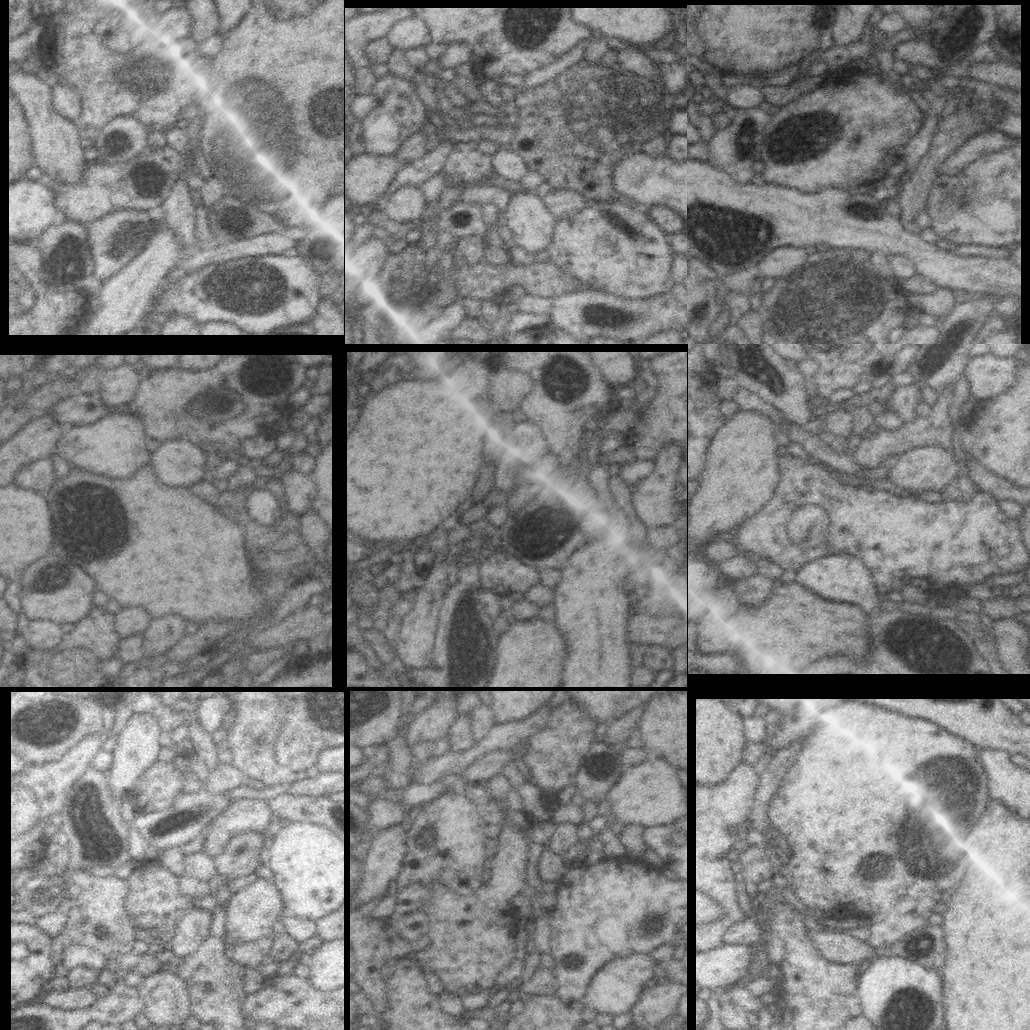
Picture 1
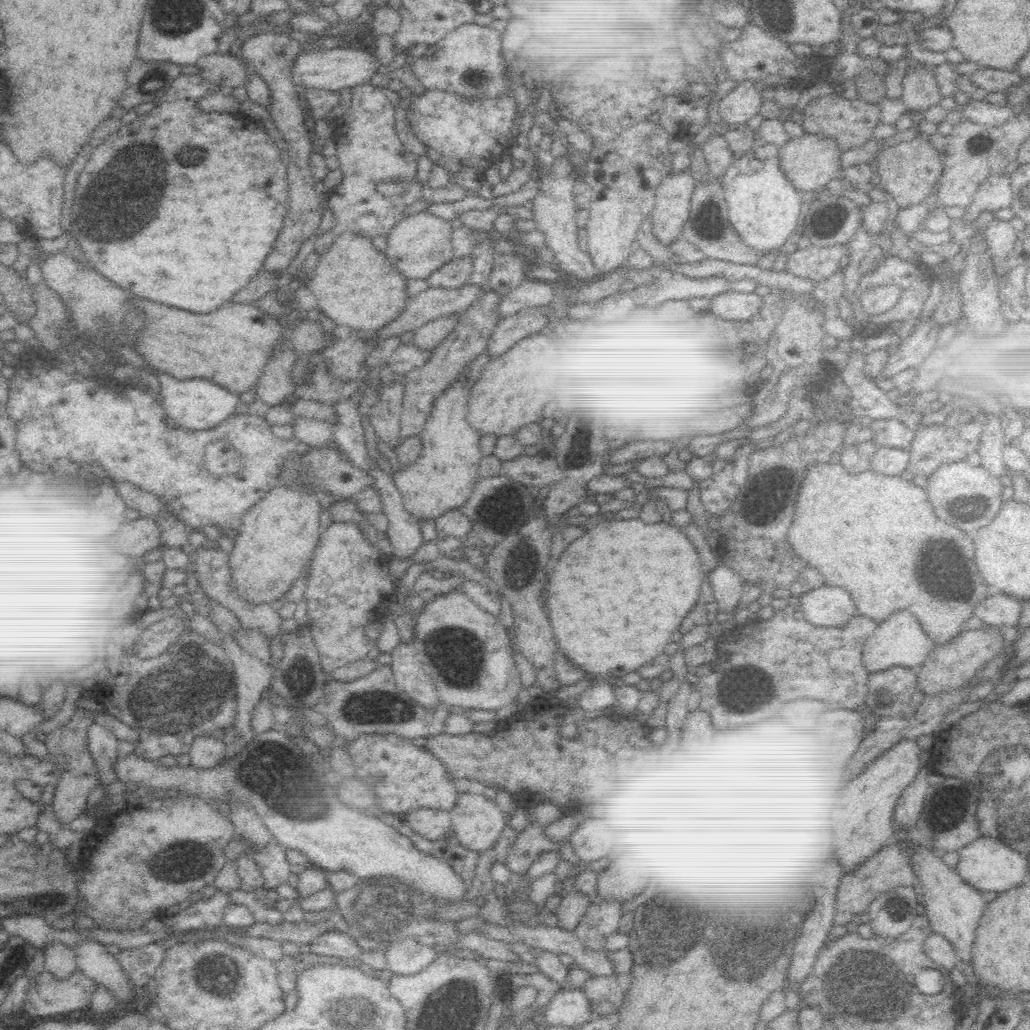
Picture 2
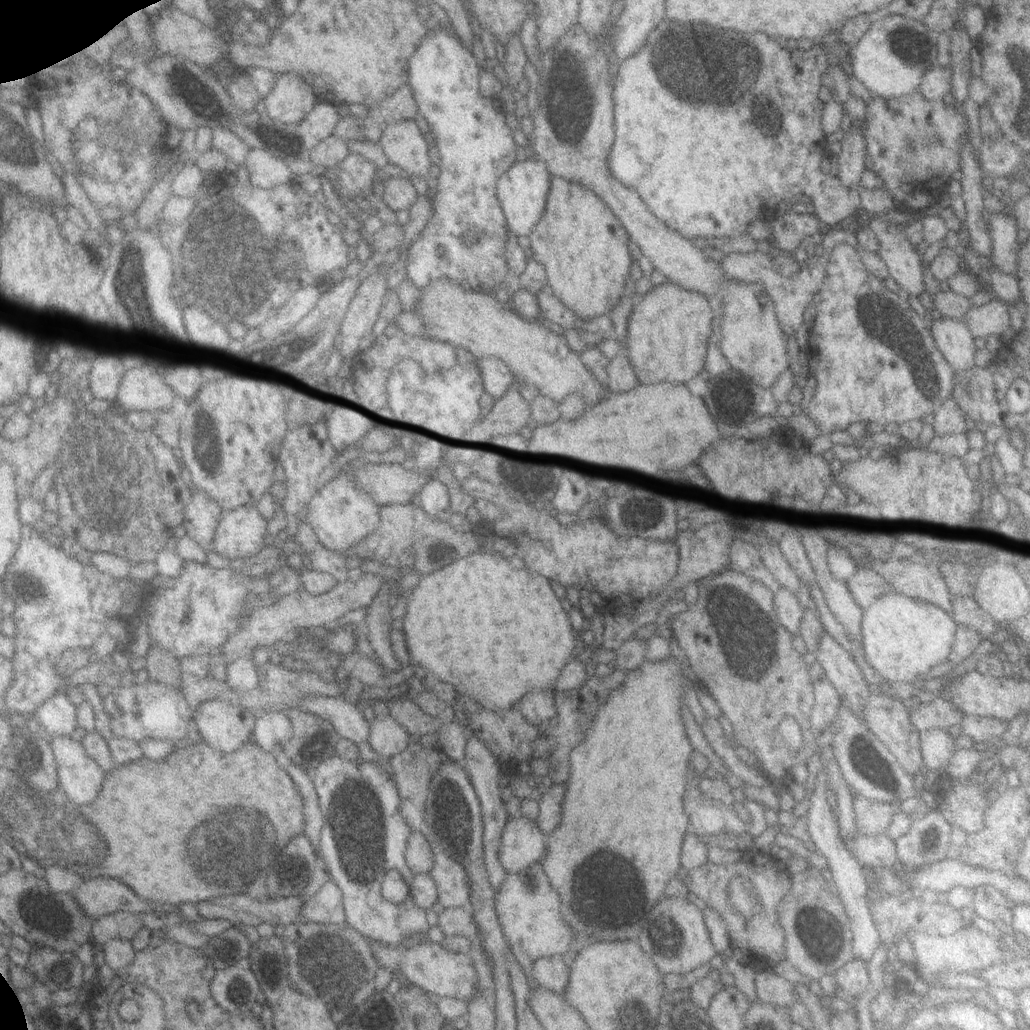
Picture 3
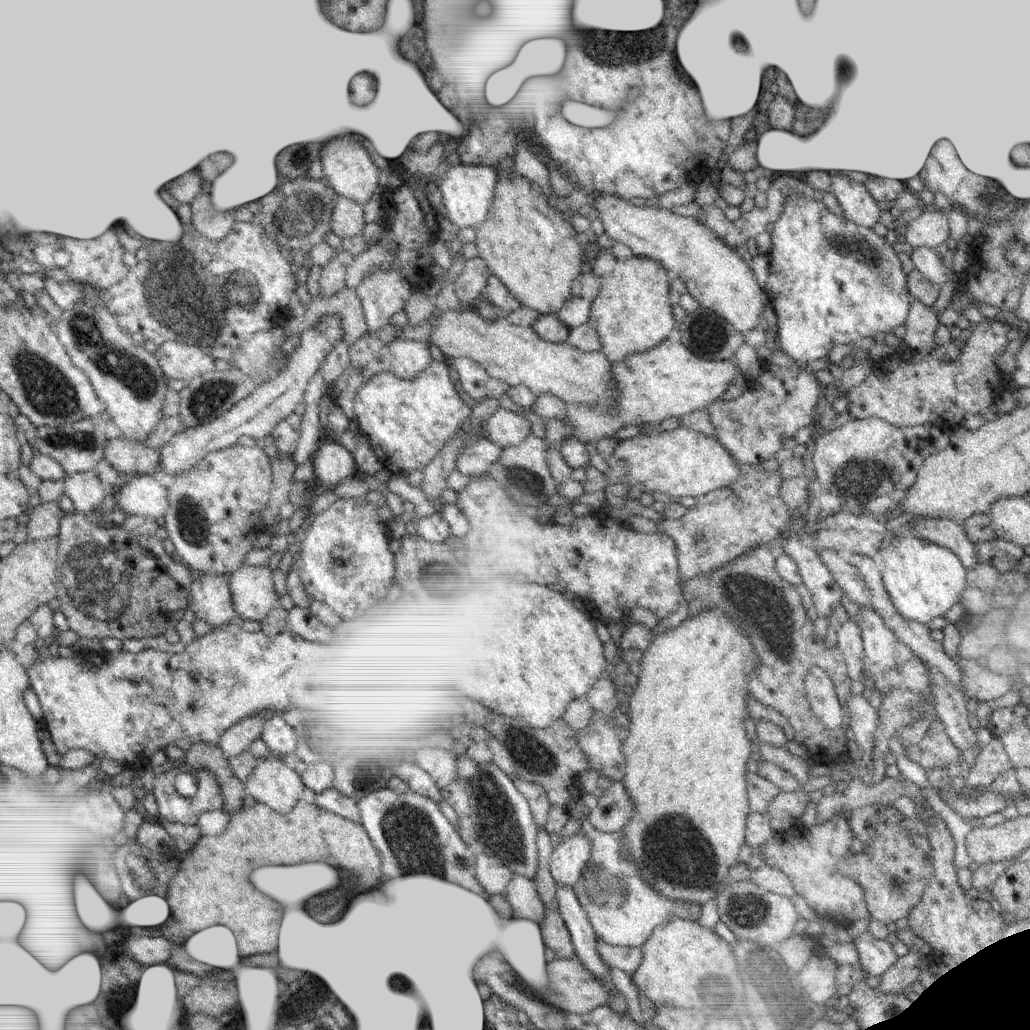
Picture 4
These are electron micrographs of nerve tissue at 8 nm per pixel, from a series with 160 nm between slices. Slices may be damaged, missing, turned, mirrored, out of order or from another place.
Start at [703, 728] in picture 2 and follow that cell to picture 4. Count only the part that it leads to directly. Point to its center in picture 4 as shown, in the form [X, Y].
[441, 765]

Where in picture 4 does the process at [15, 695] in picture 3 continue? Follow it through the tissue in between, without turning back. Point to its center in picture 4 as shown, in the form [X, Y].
[126, 706]

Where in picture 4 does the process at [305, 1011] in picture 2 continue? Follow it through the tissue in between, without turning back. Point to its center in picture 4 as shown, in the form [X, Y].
[13, 732]

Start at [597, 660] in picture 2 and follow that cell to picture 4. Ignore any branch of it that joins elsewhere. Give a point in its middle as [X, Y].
[524, 652]

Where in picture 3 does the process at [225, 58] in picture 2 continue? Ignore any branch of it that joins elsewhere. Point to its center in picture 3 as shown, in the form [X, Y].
[851, 162]

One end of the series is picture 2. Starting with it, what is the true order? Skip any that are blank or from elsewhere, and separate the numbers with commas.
2, 1, 3, 4

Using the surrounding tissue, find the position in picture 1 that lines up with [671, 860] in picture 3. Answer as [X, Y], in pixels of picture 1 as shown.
[123, 602]

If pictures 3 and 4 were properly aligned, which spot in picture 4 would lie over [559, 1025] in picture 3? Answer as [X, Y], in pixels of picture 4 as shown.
[653, 1015]

